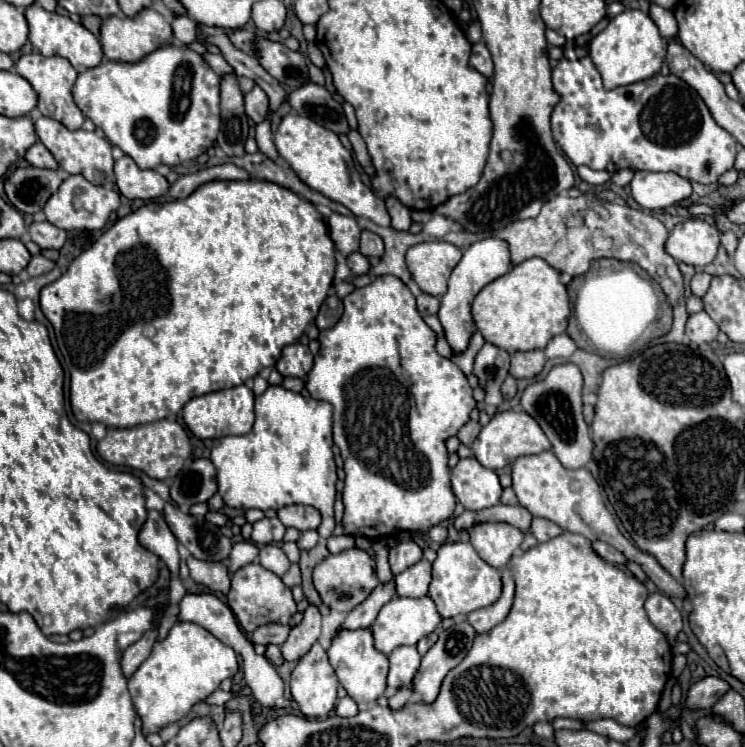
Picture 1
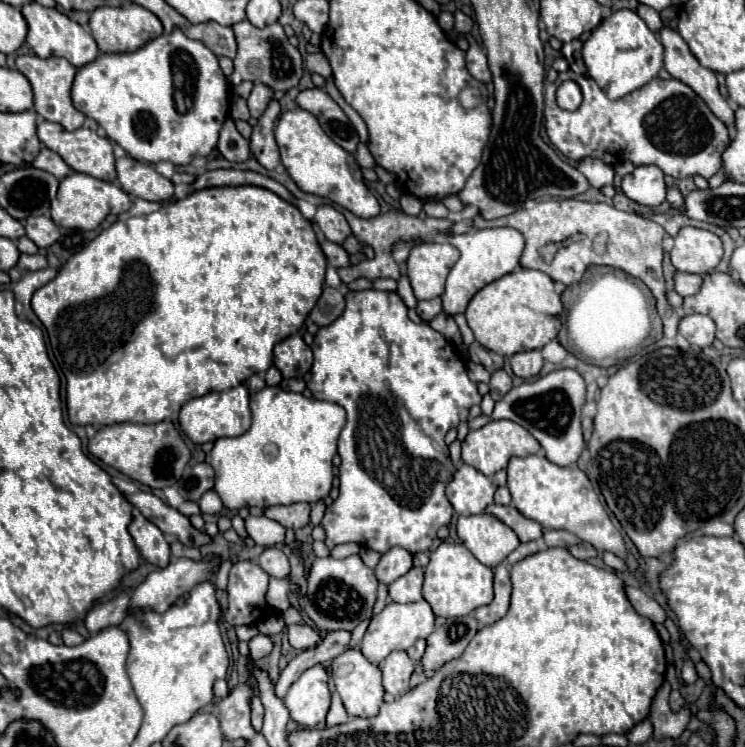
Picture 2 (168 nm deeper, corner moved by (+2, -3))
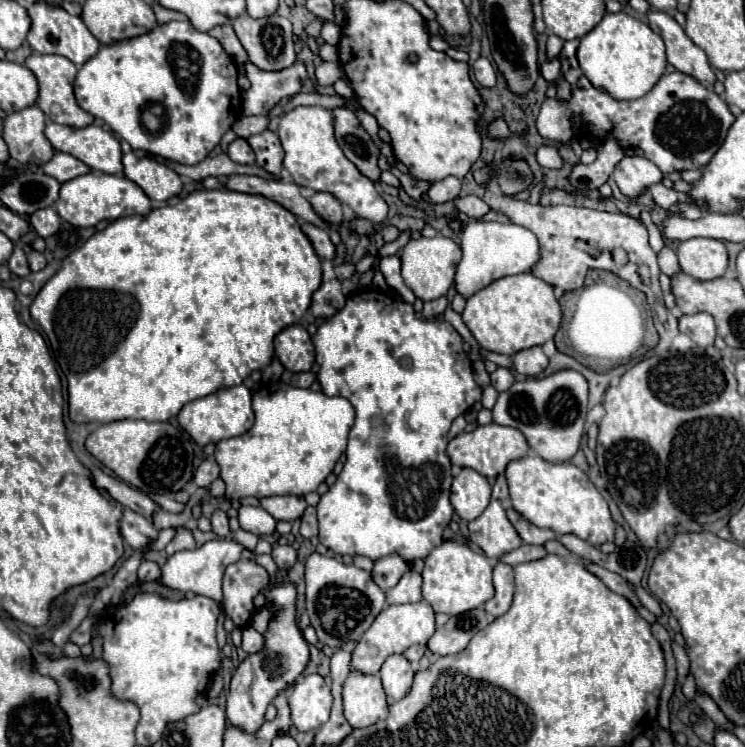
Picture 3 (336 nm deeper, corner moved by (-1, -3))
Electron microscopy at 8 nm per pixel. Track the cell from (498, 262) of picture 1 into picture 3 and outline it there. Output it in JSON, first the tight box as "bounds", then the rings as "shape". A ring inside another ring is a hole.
{"bounds":[455,221,539,299],"shape":[[[469,221],[463,229],[461,249],[463,249],[463,259],[457,265],[455,285],[465,299],[469,299],[473,293],[481,291],[483,287],[501,277],[531,271],[539,261],[539,241],[535,233],[515,223]]]}

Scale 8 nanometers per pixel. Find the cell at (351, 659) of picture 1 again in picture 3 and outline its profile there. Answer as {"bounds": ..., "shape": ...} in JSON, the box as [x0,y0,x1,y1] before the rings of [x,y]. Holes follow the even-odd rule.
{"bounds":[343,671,387,729],"shape":[[[351,671],[343,685],[345,717],[353,729],[363,729],[387,717],[387,695],[377,675]]]}

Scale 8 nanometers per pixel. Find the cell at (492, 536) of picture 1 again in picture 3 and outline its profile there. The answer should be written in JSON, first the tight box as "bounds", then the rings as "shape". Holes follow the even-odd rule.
{"bounds":[469,499,521,559],"shape":[[[493,499],[489,507],[469,523],[469,539],[475,541],[487,557],[499,559],[521,545],[521,537],[509,523],[501,501]]]}

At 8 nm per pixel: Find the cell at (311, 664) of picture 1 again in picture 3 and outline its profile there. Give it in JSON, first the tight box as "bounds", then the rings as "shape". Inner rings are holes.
{"bounds":[287,675,331,731],"shape":[[[305,675],[297,679],[297,689],[287,693],[291,721],[299,731],[319,729],[331,711],[331,691],[321,675]]]}

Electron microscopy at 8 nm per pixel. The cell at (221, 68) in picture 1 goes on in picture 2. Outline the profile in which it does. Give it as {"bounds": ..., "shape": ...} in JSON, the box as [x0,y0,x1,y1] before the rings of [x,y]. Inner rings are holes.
{"bounds":[228,19,304,91],"shape":[[[248,19],[236,23],[234,27],[236,41],[238,41],[238,55],[234,59],[234,73],[228,77],[232,85],[240,85],[240,81],[252,81],[268,85],[272,91],[290,91],[298,87],[304,67],[302,67],[302,55],[300,51],[290,45],[284,29],[280,23],[272,23],[264,29],[254,27]]]}

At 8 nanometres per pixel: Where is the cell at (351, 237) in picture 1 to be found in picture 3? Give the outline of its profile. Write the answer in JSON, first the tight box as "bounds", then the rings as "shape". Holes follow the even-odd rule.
{"bounds":[311,191,343,225],"shape":[[[319,191],[319,193],[315,193],[311,199],[311,205],[313,205],[313,209],[325,219],[325,221],[329,221],[331,225],[341,225],[343,223],[343,209],[341,209],[341,201],[335,197],[335,195],[331,195],[331,193],[323,193],[323,191]]]}

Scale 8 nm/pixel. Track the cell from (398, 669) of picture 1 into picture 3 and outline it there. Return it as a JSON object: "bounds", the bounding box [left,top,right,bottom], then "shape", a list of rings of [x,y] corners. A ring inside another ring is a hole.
{"bounds":[379,655,413,701],"shape":[[[391,655],[383,663],[383,667],[379,671],[379,677],[383,681],[383,689],[385,689],[387,697],[397,701],[411,689],[413,667],[403,655]]]}

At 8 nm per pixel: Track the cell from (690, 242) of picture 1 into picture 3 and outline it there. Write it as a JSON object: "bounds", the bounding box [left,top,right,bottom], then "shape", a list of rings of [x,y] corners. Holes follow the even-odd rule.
{"bounds":[677,239,729,281],"shape":[[[717,239],[683,241],[677,249],[677,257],[679,257],[681,271],[701,281],[723,277],[729,265],[727,247],[723,241]]]}

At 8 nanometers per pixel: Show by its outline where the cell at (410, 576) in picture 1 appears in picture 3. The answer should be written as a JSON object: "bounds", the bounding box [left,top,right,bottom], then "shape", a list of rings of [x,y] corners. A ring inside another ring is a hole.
{"bounds":[385,571,421,605],"shape":[[[407,571],[401,577],[401,581],[393,589],[389,589],[385,595],[387,595],[389,605],[419,601],[421,599],[421,575],[415,571]]]}

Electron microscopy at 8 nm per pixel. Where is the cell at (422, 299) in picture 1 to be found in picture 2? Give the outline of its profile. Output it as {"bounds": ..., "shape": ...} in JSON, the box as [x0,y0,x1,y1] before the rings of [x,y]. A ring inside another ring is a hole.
{"bounds":[416,297,442,321],"shape":[[[436,297],[436,299],[430,299],[430,301],[418,301],[416,313],[418,313],[424,321],[434,319],[438,313],[442,313],[442,299]]]}

